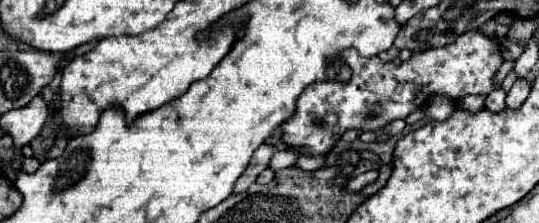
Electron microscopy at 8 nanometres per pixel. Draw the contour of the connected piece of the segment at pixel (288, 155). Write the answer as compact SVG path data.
M283 149L283 151L277 151L277 153L273 155L273 159L271 159L269 167L271 167L273 171L283 169L283 167L291 167L291 165L295 165L295 163L297 163L297 159L299 159L301 155L303 155L303 153L293 151L293 149Z

